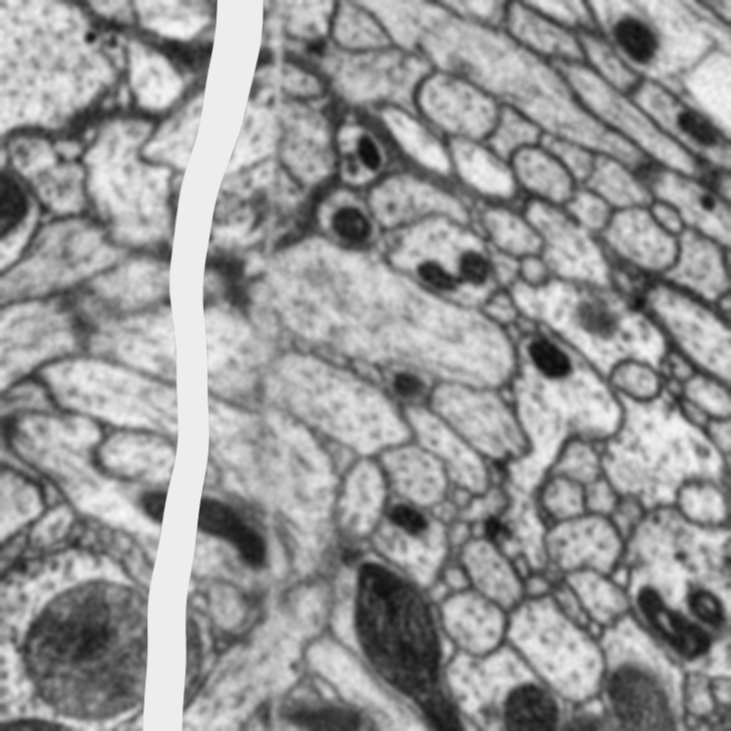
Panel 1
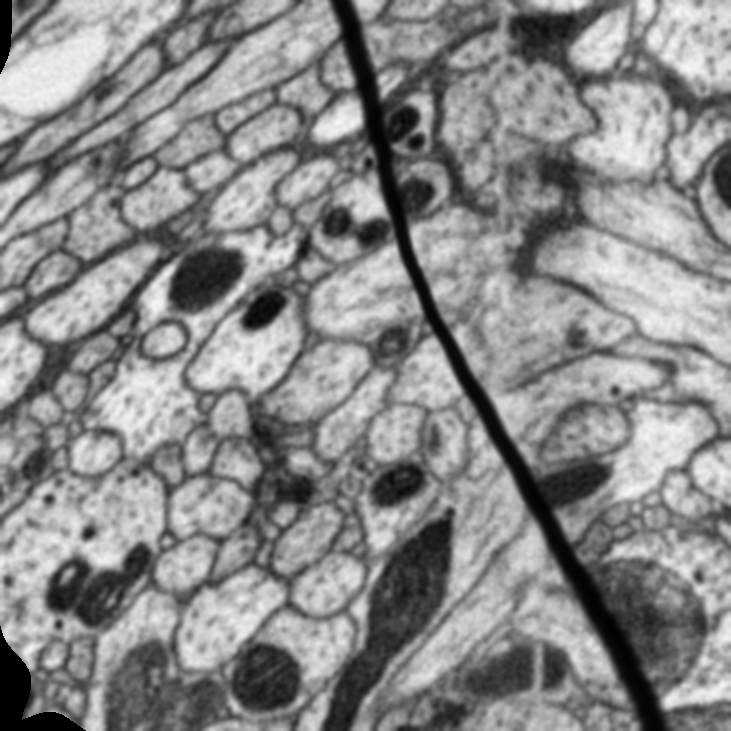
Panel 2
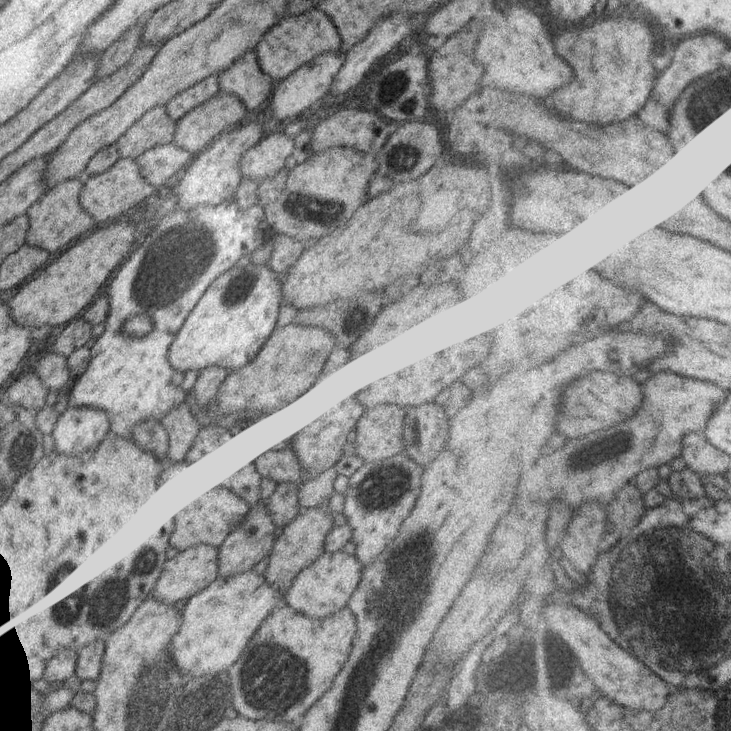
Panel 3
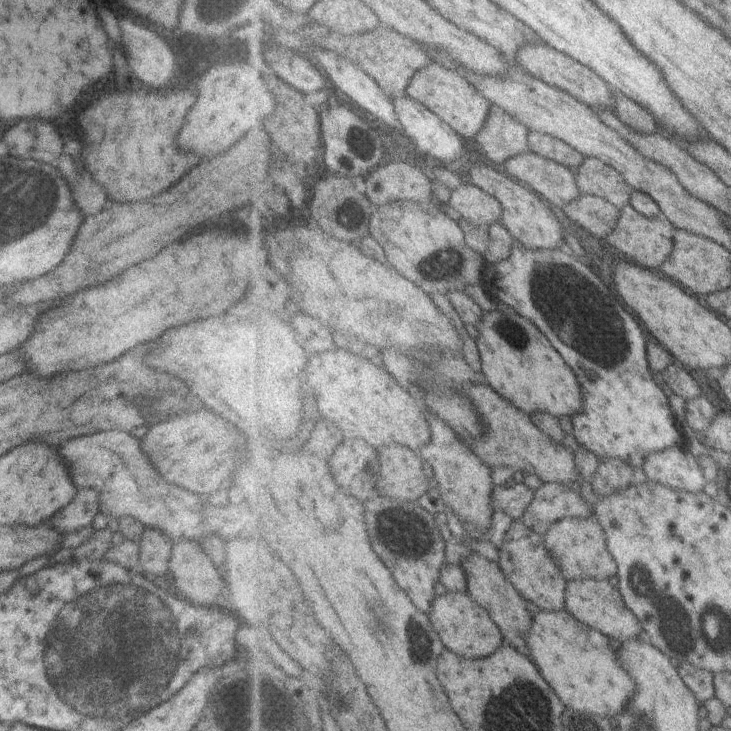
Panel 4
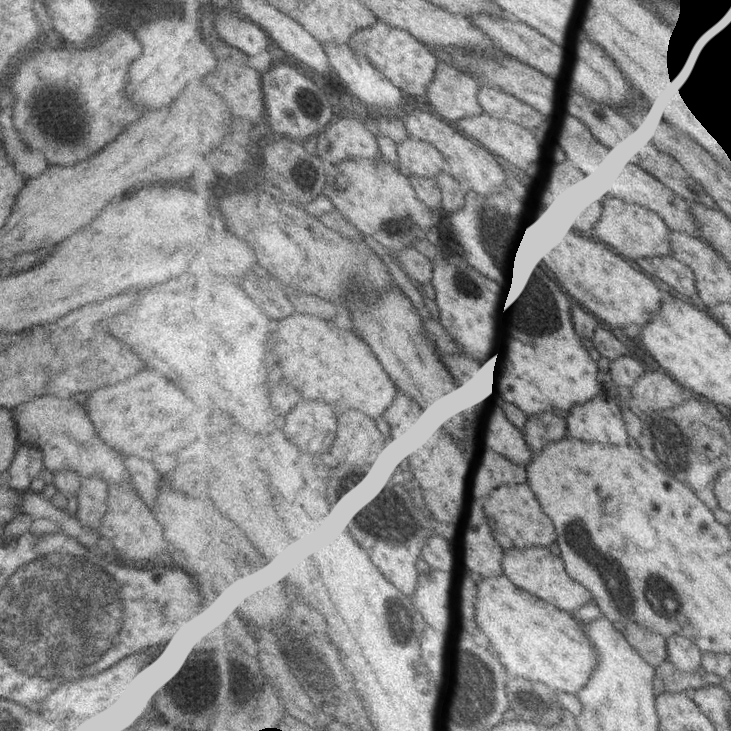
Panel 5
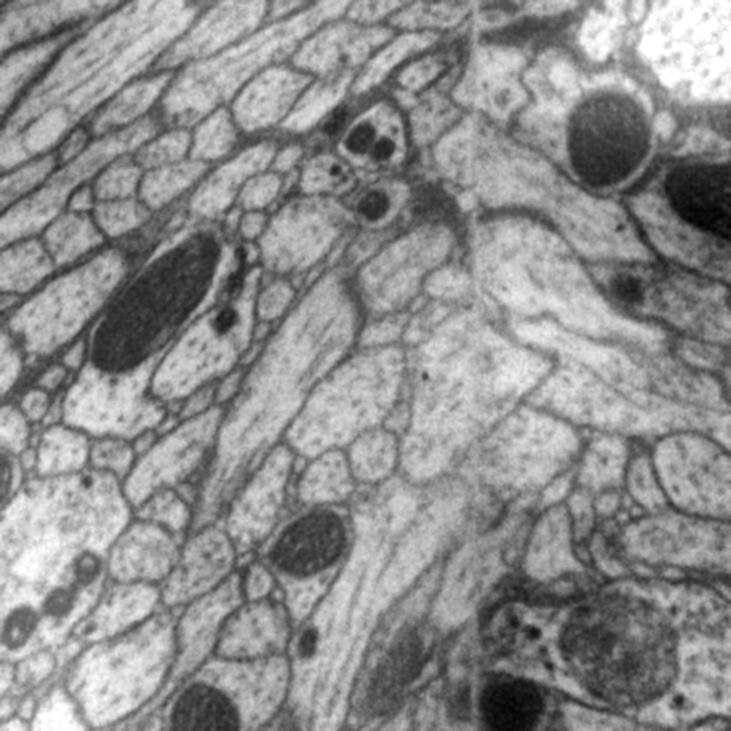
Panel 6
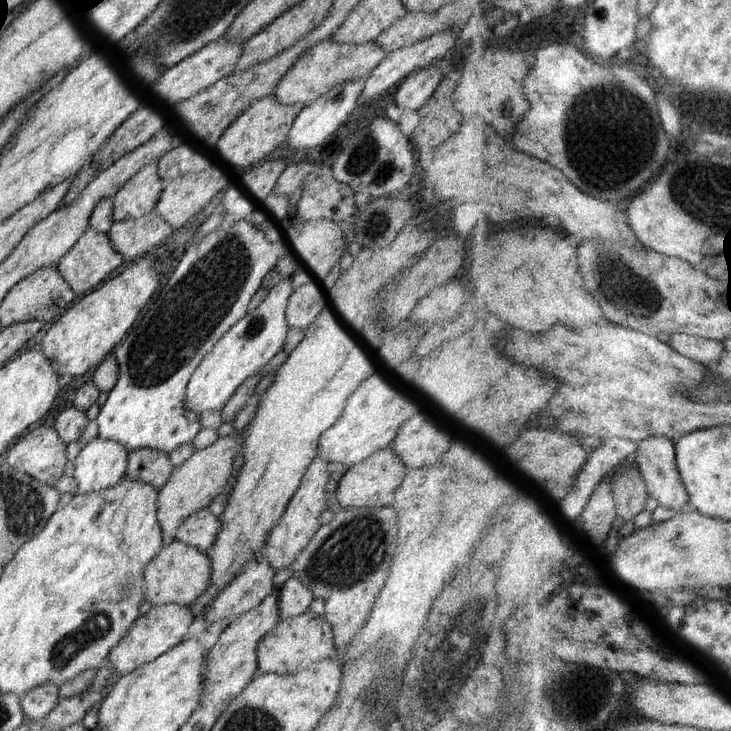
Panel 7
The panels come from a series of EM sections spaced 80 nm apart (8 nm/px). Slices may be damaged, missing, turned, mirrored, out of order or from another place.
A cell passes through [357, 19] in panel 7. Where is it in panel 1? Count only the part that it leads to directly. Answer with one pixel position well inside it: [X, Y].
[352, 30]

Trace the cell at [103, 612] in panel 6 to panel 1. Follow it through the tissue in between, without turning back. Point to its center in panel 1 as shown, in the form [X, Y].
[603, 603]

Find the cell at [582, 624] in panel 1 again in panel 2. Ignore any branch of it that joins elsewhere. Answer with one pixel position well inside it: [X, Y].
[239, 550]

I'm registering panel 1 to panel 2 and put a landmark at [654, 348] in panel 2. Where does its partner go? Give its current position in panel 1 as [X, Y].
[80, 370]

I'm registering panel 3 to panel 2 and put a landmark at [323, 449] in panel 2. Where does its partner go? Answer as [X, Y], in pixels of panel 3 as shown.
[315, 451]

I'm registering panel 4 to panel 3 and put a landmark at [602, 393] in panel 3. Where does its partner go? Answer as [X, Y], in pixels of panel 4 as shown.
[174, 446]

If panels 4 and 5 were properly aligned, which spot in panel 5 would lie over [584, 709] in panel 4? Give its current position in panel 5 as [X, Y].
[526, 678]

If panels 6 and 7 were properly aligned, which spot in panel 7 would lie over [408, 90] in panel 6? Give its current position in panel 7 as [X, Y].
[412, 106]

